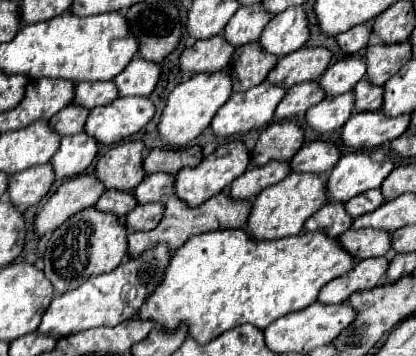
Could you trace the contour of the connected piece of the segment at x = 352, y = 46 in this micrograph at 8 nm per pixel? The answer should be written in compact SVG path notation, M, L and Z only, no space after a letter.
M357 25L357 27L351 27L349 31L339 33L335 37L335 41L343 53L351 55L351 53L359 53L363 47L367 47L369 33L371 33L371 29L367 25Z

